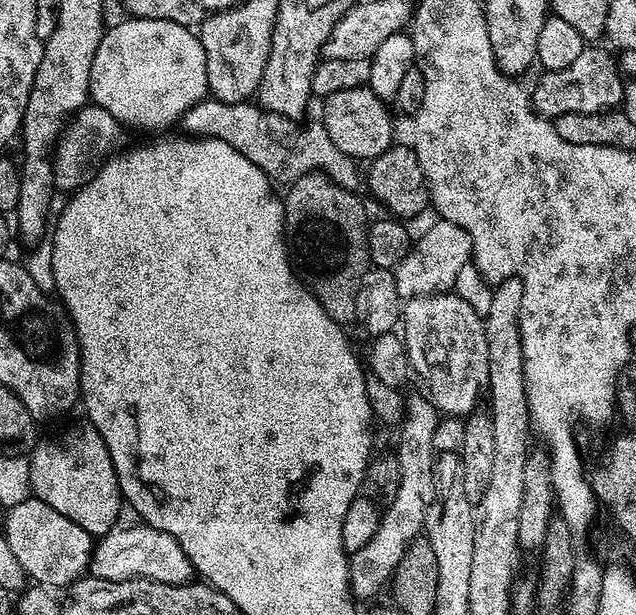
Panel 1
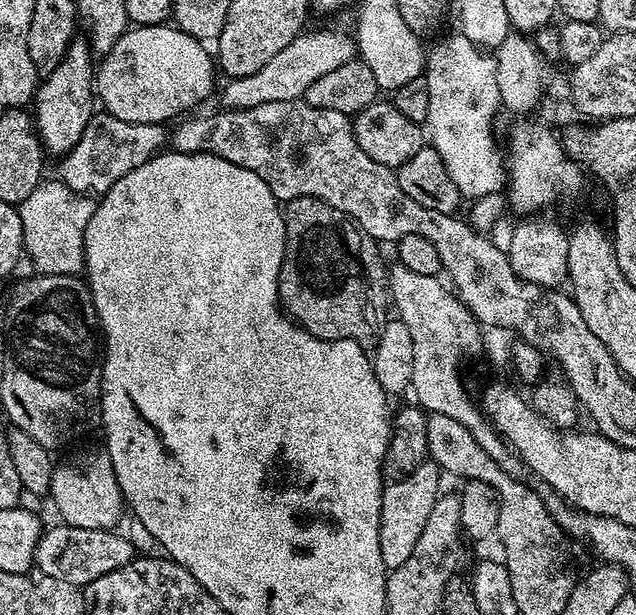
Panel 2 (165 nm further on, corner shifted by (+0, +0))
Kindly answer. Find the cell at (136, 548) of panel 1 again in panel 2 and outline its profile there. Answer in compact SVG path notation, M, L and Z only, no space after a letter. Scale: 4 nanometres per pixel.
M63 522L57 523L57 525L57 528L52 528L49 532L47 529L41 533L40 541L36 547L35 567L38 569L40 576L58 578L64 582L83 586L94 582L94 578L102 578L102 574L110 574L110 570L118 570L122 566L126 566L134 559L131 542L126 537L119 536L119 531L107 528L102 530L82 530Z

